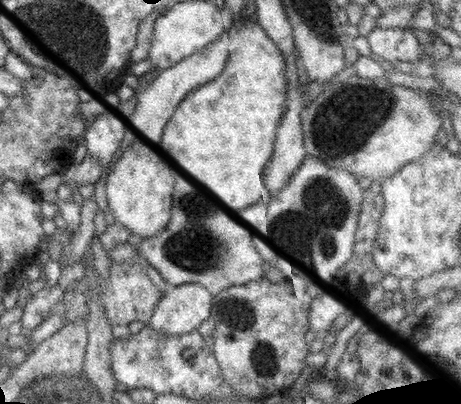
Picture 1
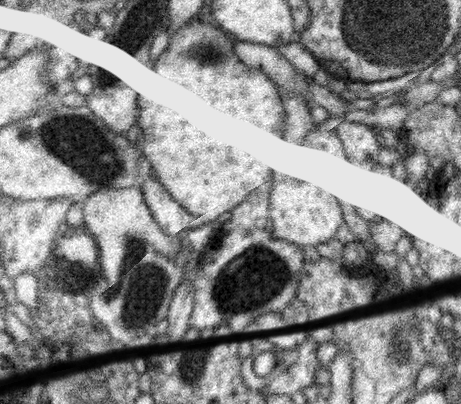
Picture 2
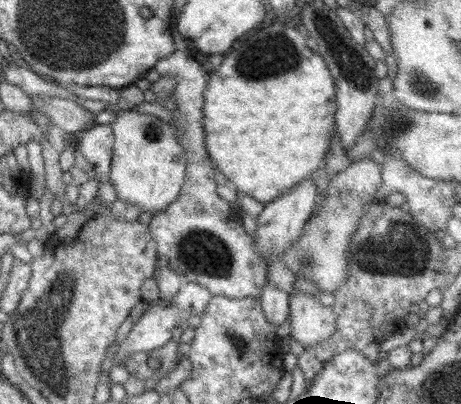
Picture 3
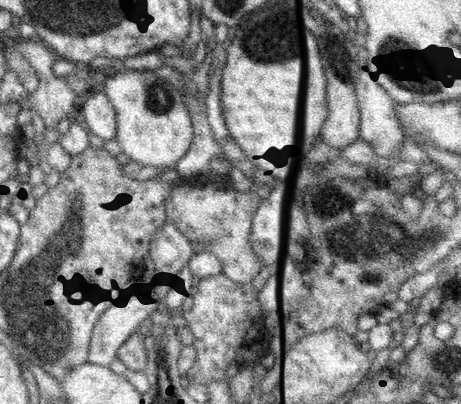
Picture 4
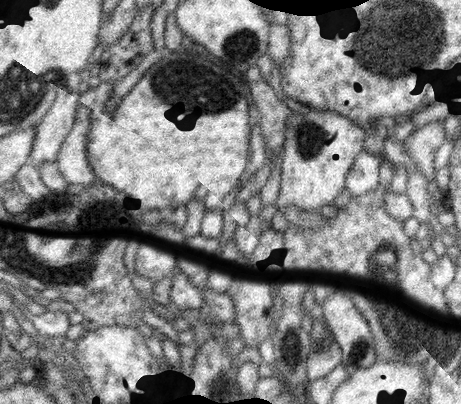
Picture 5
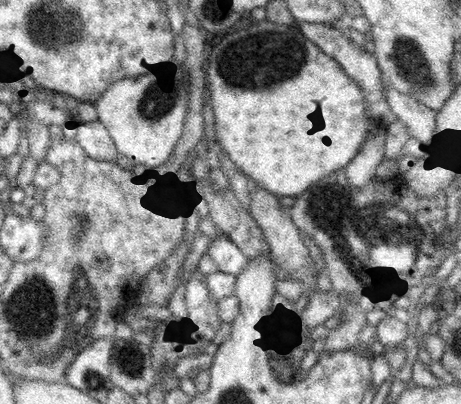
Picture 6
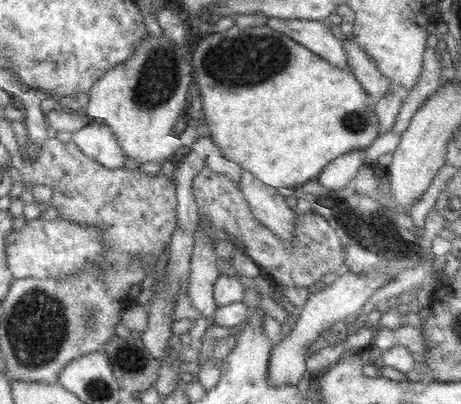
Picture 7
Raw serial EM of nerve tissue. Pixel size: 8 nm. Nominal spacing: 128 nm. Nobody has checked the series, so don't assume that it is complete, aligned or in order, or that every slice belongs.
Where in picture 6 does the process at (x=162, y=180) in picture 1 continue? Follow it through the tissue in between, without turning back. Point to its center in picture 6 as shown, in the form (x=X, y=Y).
(x=143, y=116)

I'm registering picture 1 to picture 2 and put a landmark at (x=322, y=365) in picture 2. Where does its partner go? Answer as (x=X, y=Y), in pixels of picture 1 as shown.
(x=125, y=365)

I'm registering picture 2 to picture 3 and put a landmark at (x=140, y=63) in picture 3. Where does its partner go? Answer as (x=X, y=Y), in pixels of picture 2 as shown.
(x=331, y=60)

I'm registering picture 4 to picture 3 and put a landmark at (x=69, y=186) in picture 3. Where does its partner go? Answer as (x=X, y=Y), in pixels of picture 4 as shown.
(x=70, y=153)

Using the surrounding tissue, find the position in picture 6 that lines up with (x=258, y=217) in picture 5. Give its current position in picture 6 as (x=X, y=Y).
(x=203, y=187)

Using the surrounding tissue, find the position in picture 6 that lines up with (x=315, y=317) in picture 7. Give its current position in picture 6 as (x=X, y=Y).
(x=307, y=315)

